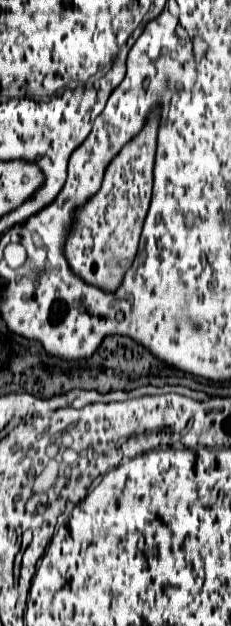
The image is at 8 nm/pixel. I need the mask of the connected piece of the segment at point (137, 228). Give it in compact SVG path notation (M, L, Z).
M159 110L147 116L143 130L123 146L123 150L109 162L103 184L97 194L71 214L71 226L65 240L63 256L67 258L71 272L91 286L99 286L103 292L115 292L137 254L137 240L141 238L143 220L149 210L153 190L153 166L157 150Z

